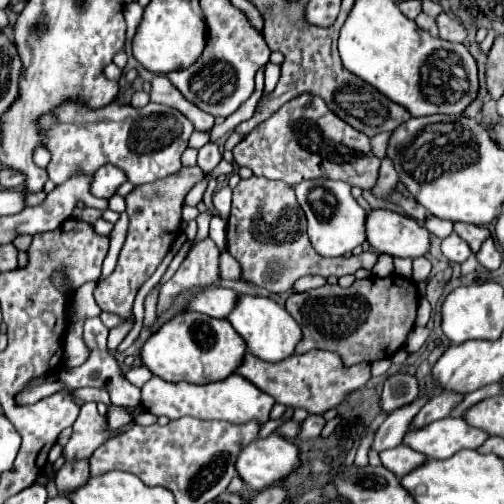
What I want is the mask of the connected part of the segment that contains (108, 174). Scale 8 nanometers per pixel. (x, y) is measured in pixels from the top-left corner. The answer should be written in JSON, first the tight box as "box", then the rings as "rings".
{"box":[92,166,126,198],"rings":[[[102,166],[96,170],[94,174],[94,182],[92,182],[92,194],[98,198],[112,198],[116,194],[116,190],[126,182],[126,174],[124,170],[120,170],[118,166]]]}

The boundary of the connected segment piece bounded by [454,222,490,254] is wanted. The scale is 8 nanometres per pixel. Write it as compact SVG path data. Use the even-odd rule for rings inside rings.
M456 222L454 224L454 232L468 242L470 250L476 254L480 250L480 246L484 244L484 240L490 236L488 228L486 226L476 226L476 224L462 224L462 222Z

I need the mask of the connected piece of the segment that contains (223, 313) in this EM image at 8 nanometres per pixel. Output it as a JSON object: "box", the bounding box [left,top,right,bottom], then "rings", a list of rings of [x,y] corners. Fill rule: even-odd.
{"box":[188,288,238,318],"rings":[[[206,288],[192,296],[188,310],[208,314],[212,318],[226,318],[236,304],[238,294],[228,288]]]}

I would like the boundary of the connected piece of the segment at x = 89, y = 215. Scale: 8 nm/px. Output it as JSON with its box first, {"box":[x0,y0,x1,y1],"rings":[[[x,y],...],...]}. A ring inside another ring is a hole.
{"box":[72,208,102,224],"rings":[[[76,208],[76,212],[72,214],[72,218],[78,218],[78,220],[84,220],[84,222],[90,222],[94,224],[98,218],[102,218],[102,210],[92,210],[92,208]]]}

